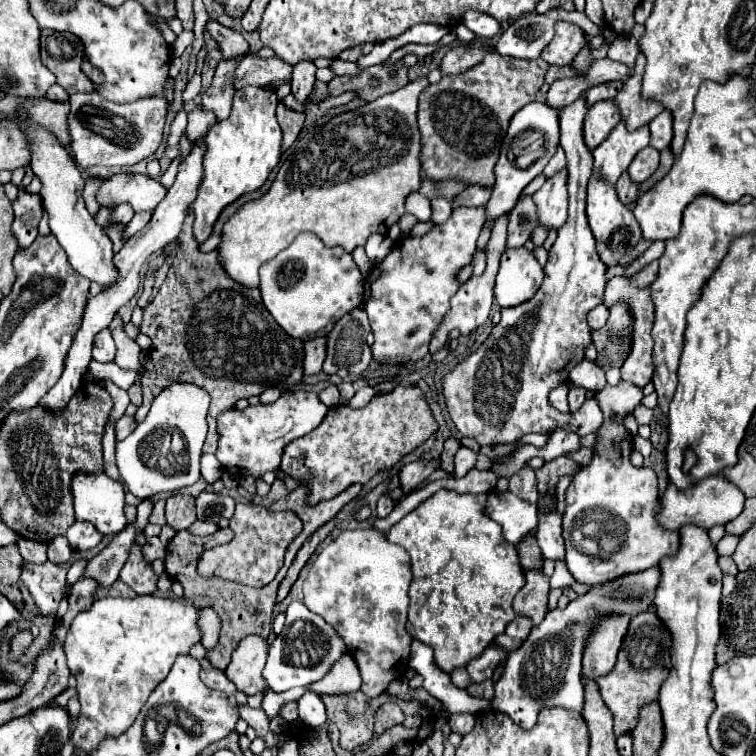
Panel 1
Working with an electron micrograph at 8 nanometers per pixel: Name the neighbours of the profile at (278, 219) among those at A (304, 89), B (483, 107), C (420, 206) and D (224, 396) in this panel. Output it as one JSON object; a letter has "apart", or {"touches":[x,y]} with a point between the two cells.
{"A":"apart","B":{"touches":[418,130]},"C":{"touches":[405,198]},"D":{"touches":[229,276]}}

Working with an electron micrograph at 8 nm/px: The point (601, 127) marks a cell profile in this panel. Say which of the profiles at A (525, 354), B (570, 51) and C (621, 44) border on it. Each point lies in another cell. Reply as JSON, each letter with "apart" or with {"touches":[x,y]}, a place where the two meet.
{"A":{"touches":[583,130]},"B":"apart","C":"apart"}

